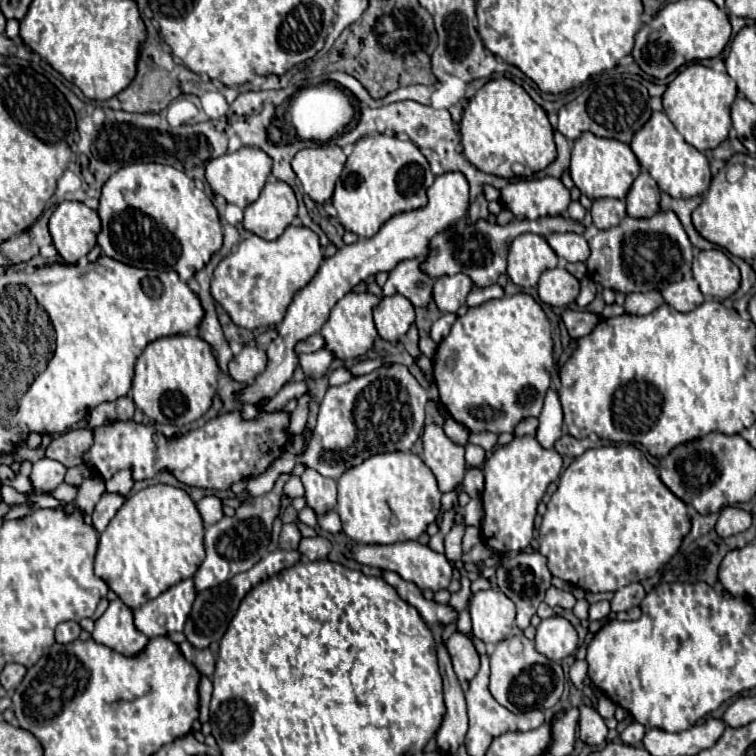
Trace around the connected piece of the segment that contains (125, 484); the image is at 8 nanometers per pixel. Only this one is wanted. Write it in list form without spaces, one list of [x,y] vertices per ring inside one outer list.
[[[121,469],[119,473],[115,473],[115,477],[111,477],[107,481],[107,491],[111,493],[121,493],[121,495],[129,495],[131,487],[133,487],[133,477],[131,477],[131,469]]]

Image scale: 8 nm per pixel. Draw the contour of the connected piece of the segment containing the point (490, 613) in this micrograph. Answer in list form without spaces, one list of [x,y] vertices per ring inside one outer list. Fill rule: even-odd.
[[[499,589],[477,591],[469,603],[473,619],[473,635],[487,645],[495,645],[513,635],[515,603]]]

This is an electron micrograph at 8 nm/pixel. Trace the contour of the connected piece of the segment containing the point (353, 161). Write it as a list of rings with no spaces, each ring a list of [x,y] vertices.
[[[381,133],[361,137],[355,143],[353,153],[347,157],[343,173],[337,181],[337,187],[333,193],[333,207],[337,209],[337,219],[347,231],[353,231],[359,237],[373,237],[381,229],[381,225],[393,215],[423,207],[427,203],[427,189],[433,181],[435,181],[435,175],[431,173],[427,159],[423,157],[423,153],[413,141],[403,141],[399,137],[389,137]]]

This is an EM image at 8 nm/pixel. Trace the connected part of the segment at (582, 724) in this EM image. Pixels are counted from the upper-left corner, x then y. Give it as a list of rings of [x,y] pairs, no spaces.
[[[581,707],[579,717],[579,737],[587,745],[603,745],[607,739],[607,725],[603,717],[593,707]]]

